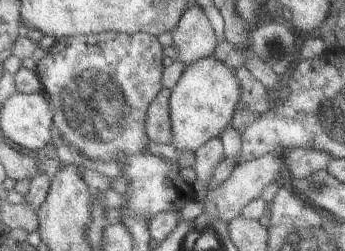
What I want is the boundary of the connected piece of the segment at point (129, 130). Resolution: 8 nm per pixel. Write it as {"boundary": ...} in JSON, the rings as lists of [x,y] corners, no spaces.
{"boundary":[[[107,31],[55,39],[45,55],[37,60],[35,69],[41,92],[47,102],[50,102],[54,118],[56,112],[60,114],[56,120],[53,119],[54,135],[60,135],[72,151],[92,161],[115,161],[118,154],[146,152],[149,140],[144,132],[144,118],[150,101],[162,88],[162,49],[156,37],[148,33],[124,34]]]}

